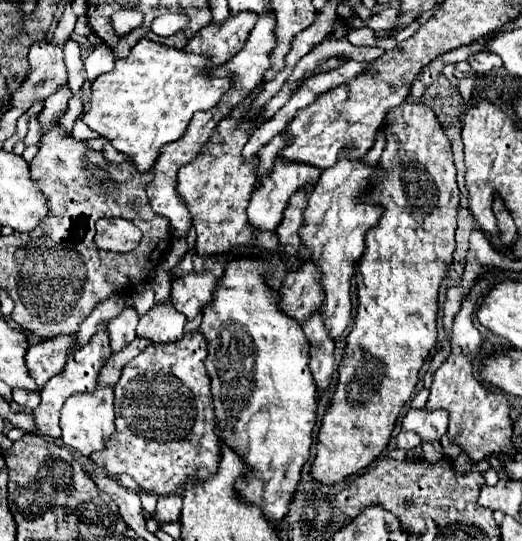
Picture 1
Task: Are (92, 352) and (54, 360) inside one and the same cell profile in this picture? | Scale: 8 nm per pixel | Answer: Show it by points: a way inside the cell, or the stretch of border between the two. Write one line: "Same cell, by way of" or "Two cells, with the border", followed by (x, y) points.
Two cells, with the border (40, 390), (50, 378), (64, 370), (68, 358), (76, 348)

